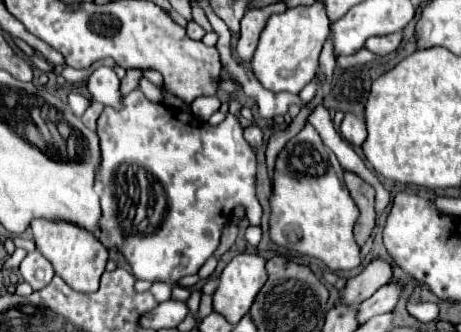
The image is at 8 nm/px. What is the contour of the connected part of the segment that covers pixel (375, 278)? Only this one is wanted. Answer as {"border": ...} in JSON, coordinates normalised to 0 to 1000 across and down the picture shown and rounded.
{"border":[[[833,774],[807,780],[781,816],[781,828],[772,828],[755,846],[755,864],[742,889],[742,913],[777,919],[790,901],[807,895],[829,858],[837,858],[850,840],[850,810],[855,810],[855,792],[846,780],[833,780]]]}

